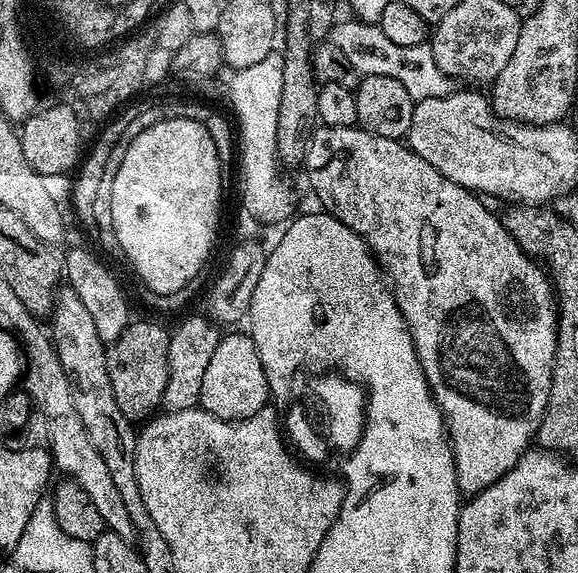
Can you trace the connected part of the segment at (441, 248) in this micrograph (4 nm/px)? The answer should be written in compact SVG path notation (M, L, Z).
M356 125L353 127L316 126L311 133L307 146L307 156L302 161L307 167L311 179L315 182L315 195L323 202L322 210L334 219L340 219L345 226L353 229L367 242L367 247L374 255L376 263L385 272L389 286L395 292L395 300L407 322L409 333L413 337L413 345L417 357L421 361L421 369L425 373L425 381L435 398L443 421L447 425L447 438L451 441L451 452L455 458L455 472L459 482L460 492L473 496L478 491L484 491L489 485L496 483L532 446L533 436L538 432L539 422L547 412L547 402L551 396L551 382L555 368L555 350L559 325L557 322L557 300L551 285L551 280L544 268L532 256L524 253L518 241L507 230L506 222L499 219L486 207L484 200L478 194L437 173L429 161L417 157L406 142L389 137L377 137Z

